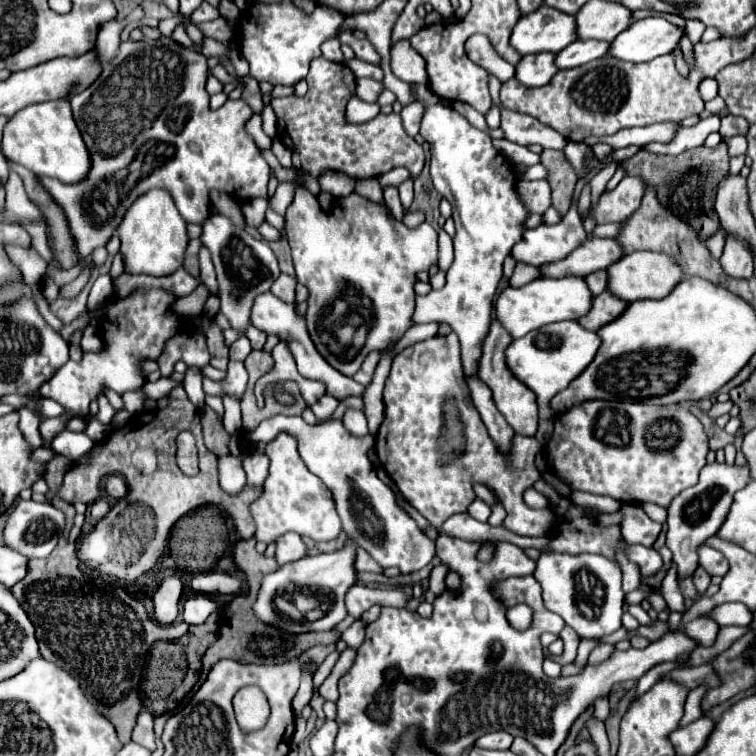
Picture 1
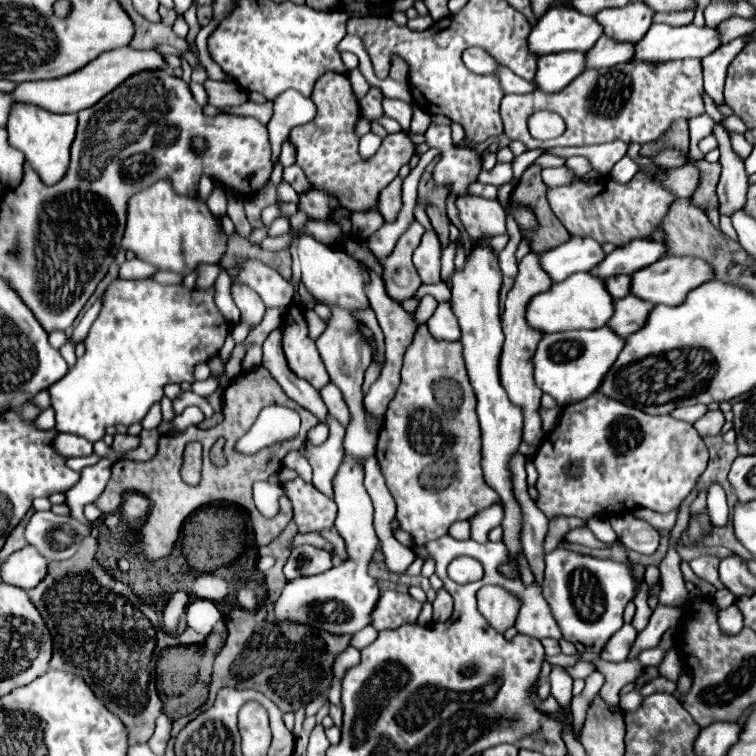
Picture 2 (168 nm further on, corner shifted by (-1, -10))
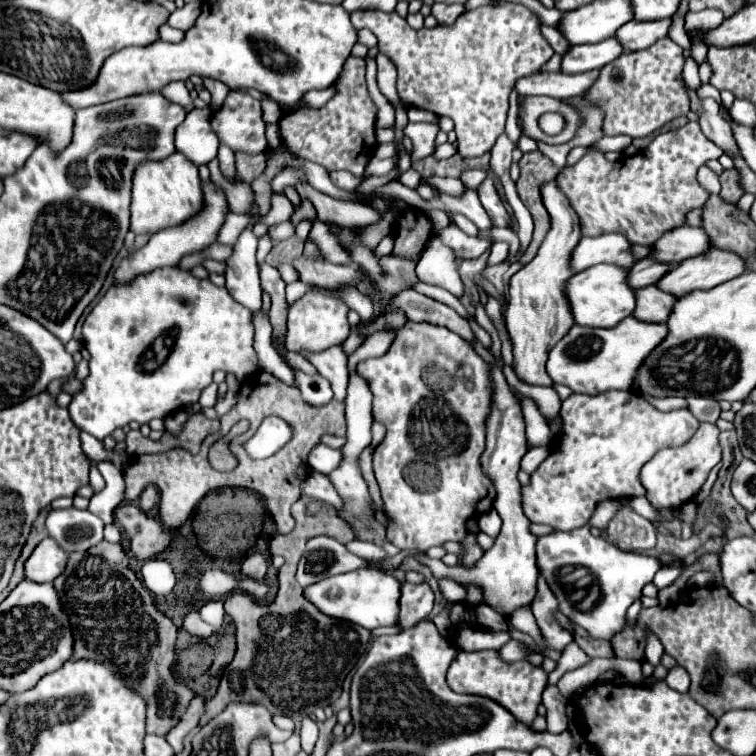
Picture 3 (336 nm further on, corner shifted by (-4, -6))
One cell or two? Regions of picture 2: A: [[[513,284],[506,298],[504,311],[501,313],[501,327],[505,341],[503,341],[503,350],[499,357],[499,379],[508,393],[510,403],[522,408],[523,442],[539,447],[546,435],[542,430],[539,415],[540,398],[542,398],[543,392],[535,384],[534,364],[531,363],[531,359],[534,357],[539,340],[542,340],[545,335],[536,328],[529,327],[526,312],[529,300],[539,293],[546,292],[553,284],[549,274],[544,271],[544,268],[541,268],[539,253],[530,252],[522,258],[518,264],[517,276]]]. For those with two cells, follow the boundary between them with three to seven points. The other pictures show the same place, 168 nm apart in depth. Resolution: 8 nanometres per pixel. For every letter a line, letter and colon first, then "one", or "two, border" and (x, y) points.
A: one

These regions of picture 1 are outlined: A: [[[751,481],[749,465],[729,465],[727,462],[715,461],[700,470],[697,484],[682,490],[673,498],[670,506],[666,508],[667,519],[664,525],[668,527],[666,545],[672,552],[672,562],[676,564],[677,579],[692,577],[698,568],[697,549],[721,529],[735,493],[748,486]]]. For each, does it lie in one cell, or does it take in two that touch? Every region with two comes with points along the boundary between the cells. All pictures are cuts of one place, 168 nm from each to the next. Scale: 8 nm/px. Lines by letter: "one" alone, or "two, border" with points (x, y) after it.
A: one

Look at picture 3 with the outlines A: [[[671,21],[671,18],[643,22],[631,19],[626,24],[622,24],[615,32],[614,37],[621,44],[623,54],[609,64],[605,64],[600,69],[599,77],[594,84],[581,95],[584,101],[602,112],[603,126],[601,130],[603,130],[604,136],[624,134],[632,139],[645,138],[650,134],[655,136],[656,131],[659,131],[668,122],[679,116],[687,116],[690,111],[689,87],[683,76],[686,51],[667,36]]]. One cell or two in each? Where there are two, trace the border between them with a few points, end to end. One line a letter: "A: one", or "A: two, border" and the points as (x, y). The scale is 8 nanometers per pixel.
A: two, border (667, 37), (657, 39), (649, 47), (624, 52)

